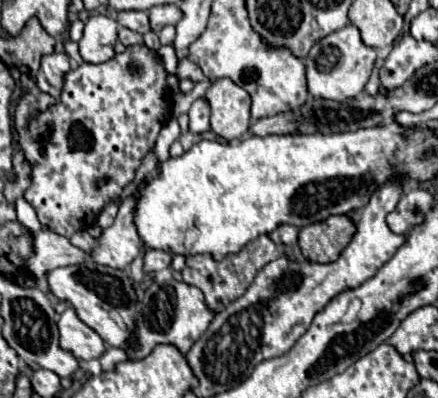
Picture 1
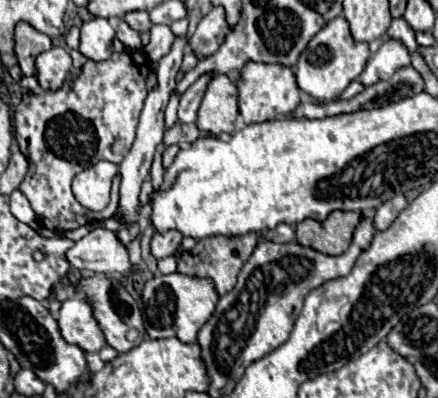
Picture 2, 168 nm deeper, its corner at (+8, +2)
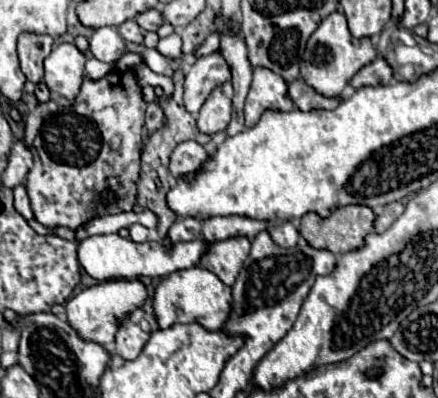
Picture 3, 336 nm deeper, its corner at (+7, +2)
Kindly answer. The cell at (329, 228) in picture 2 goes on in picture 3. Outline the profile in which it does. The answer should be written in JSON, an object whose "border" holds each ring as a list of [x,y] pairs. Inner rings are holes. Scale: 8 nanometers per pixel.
{"border":[[[349,204],[343,208],[337,208],[329,218],[321,218],[315,212],[309,212],[303,216],[301,220],[301,236],[313,246],[313,248],[325,248],[329,252],[333,252],[335,256],[357,250],[363,246],[365,236],[373,230],[373,222],[375,222],[375,214],[369,206],[361,206],[361,204]]]}

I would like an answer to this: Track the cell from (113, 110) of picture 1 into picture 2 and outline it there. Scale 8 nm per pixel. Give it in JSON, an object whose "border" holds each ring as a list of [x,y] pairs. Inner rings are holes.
{"border":[[[124,50],[124,52],[114,52],[104,62],[86,60],[86,64],[78,72],[78,76],[74,76],[70,82],[66,82],[56,92],[42,92],[40,96],[36,96],[36,94],[22,96],[22,102],[14,110],[14,130],[16,130],[16,140],[20,146],[20,152],[30,162],[30,170],[18,190],[28,198],[32,210],[36,212],[36,216],[44,228],[48,228],[52,232],[68,232],[78,226],[86,226],[86,224],[114,216],[116,206],[118,206],[118,186],[120,186],[118,174],[114,176],[114,182],[112,182],[110,204],[102,212],[84,208],[74,198],[70,184],[72,184],[74,174],[82,172],[88,166],[94,166],[100,160],[108,160],[114,164],[120,164],[124,160],[130,146],[134,144],[138,118],[140,118],[142,106],[144,106],[144,98],[148,94],[148,90],[146,90],[148,72],[150,72],[150,62],[142,52],[138,52],[138,60],[136,60],[136,52]]]}

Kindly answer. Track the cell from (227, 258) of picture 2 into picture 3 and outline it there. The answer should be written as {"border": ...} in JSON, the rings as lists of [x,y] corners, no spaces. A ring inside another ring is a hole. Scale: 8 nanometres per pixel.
{"border":[[[243,236],[213,242],[199,266],[217,274],[227,286],[233,286],[243,266],[243,260],[249,254],[249,246],[251,246],[249,238],[243,238]]]}

